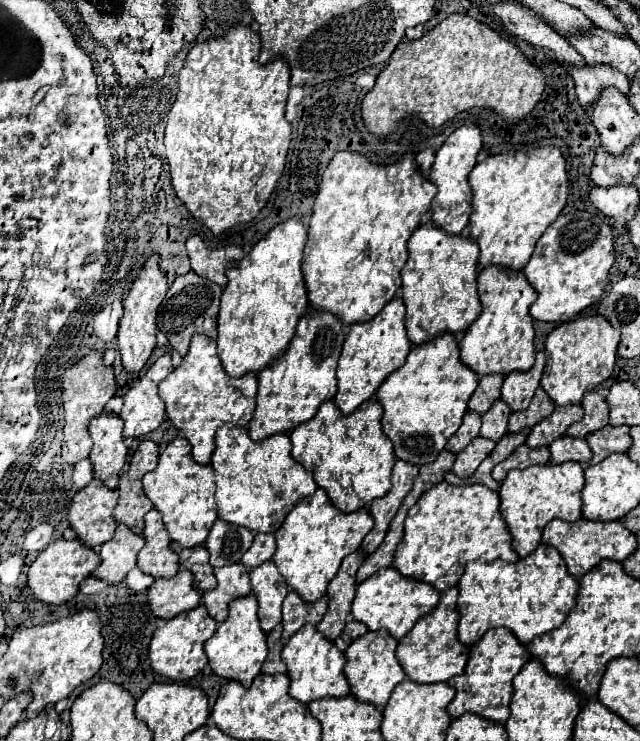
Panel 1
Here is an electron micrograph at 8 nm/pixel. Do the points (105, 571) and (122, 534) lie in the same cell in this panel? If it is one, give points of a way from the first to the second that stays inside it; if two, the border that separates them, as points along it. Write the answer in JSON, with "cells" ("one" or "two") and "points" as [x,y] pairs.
{"cells":"one","points":[[114,561]]}

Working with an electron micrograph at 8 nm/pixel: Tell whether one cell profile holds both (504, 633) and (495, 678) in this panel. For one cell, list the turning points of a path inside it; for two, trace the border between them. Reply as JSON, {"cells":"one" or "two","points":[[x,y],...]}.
{"cells":"one","points":[[511,646],[495,671]]}

